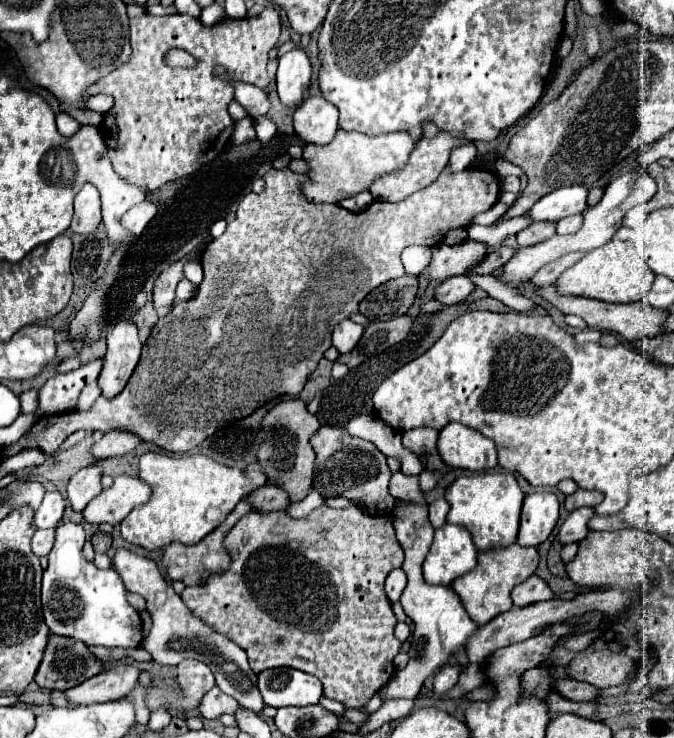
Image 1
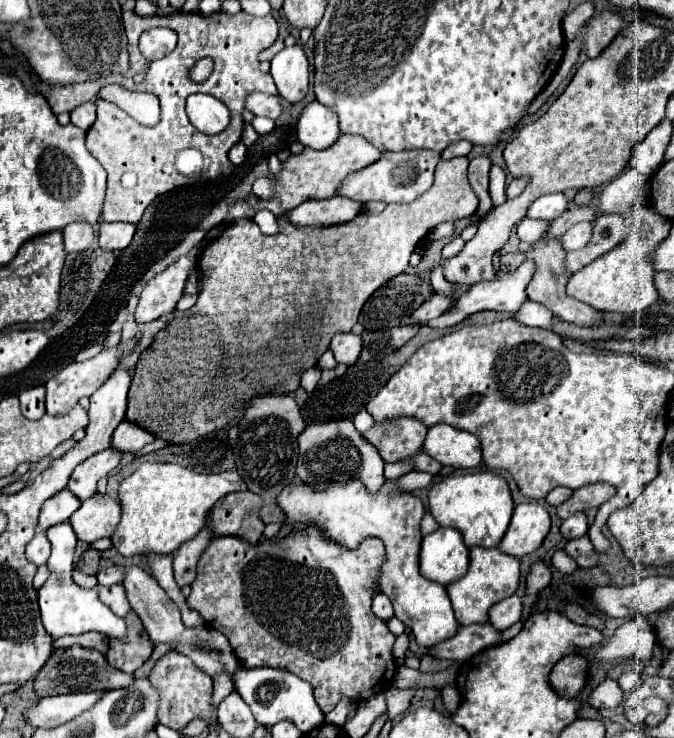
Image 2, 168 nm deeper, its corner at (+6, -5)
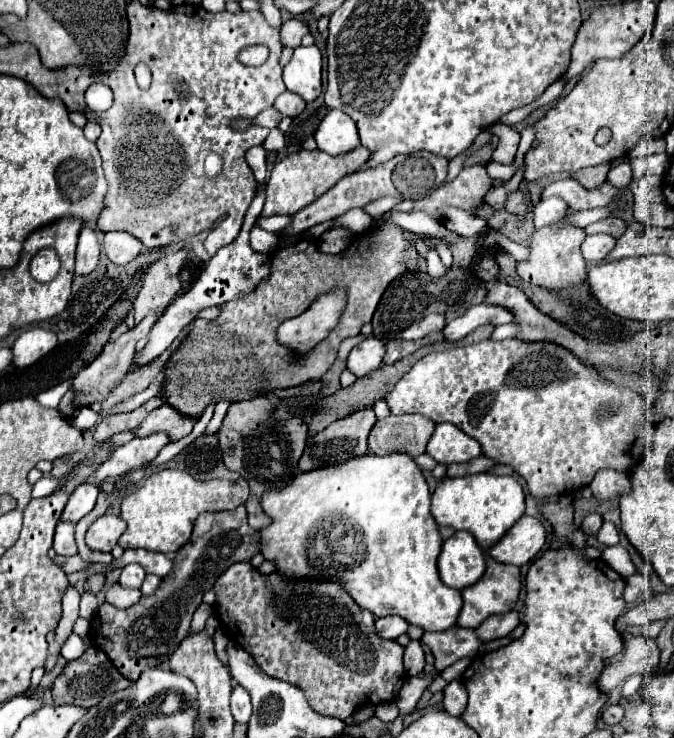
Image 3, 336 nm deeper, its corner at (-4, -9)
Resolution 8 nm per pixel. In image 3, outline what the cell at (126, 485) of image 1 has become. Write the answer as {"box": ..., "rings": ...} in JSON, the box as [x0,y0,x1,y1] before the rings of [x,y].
{"box":[86,514,126,552],"rings":[[[104,514],[86,532],[86,544],[96,552],[112,552],[118,538],[126,530],[126,522],[120,516]]]}

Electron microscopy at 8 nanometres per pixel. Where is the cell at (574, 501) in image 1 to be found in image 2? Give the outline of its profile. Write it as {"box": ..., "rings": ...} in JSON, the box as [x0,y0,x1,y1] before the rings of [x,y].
{"box":[556,484,614,518],"rings":[[[592,484],[592,486],[582,486],[572,492],[572,496],[556,506],[556,514],[560,518],[570,518],[576,512],[588,510],[588,508],[598,508],[604,504],[608,498],[614,496],[614,488],[606,484]]]}

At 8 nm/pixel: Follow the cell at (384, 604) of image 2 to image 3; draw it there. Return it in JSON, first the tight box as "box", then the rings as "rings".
{"box":[376,618,408,640],"rings":[[[378,618],[376,620],[376,634],[384,640],[396,640],[406,630],[408,630],[408,622],[404,622],[402,618]]]}

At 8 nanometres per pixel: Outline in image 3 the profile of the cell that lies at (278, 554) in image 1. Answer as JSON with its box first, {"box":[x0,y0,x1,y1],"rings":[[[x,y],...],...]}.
{"box":[212,562,406,720],"rings":[[[238,562],[236,566],[230,566],[216,580],[216,586],[212,590],[216,592],[216,614],[220,618],[220,626],[228,634],[228,638],[232,642],[236,642],[238,646],[242,646],[254,658],[254,662],[260,666],[260,670],[266,676],[280,678],[284,682],[290,682],[292,686],[298,686],[306,694],[306,700],[308,700],[308,704],[312,706],[314,712],[318,712],[322,716],[346,720],[362,706],[370,706],[370,704],[376,706],[380,702],[392,702],[392,700],[398,698],[398,692],[400,692],[400,688],[406,682],[406,670],[404,670],[404,664],[402,664],[404,648],[398,642],[394,642],[394,640],[380,640],[380,636],[376,636],[376,632],[374,632],[374,616],[368,614],[368,610],[356,608],[356,602],[352,602],[352,598],[348,598],[348,594],[344,594],[344,590],[338,584],[334,584],[334,582],[320,582],[320,580],[302,580],[302,582],[300,580],[290,580],[290,582],[284,582],[278,574],[262,576],[248,562]]]}

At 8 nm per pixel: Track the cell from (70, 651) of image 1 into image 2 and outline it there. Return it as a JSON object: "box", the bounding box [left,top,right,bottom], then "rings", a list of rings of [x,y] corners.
{"box":[34,646,134,698],"rings":[[[72,646],[72,648],[58,648],[52,652],[48,658],[46,666],[38,672],[34,680],[34,690],[40,698],[44,696],[54,696],[54,694],[68,694],[68,692],[78,692],[78,690],[112,690],[112,688],[126,688],[134,684],[134,674],[126,674],[122,670],[116,670],[114,666],[108,664],[106,656],[88,650],[82,646]]]}

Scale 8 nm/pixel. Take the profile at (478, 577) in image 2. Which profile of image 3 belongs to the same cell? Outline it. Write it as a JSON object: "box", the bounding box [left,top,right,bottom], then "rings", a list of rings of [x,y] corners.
{"box":[456,554,520,628],"rings":[[[486,554],[486,572],[484,572],[484,576],[476,584],[462,590],[464,606],[458,614],[456,624],[462,626],[462,628],[478,628],[488,616],[510,612],[514,608],[514,604],[518,602],[518,594],[520,594],[520,568],[500,564],[492,556]]]}

